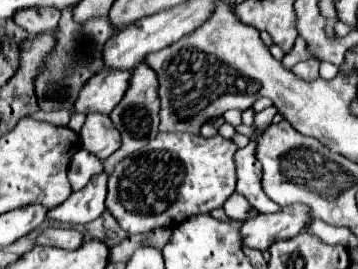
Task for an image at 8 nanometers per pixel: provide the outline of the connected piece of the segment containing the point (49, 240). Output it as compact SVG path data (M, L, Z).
M48 228L38 236L40 246L56 246L66 250L76 250L84 242L84 234L74 228Z

